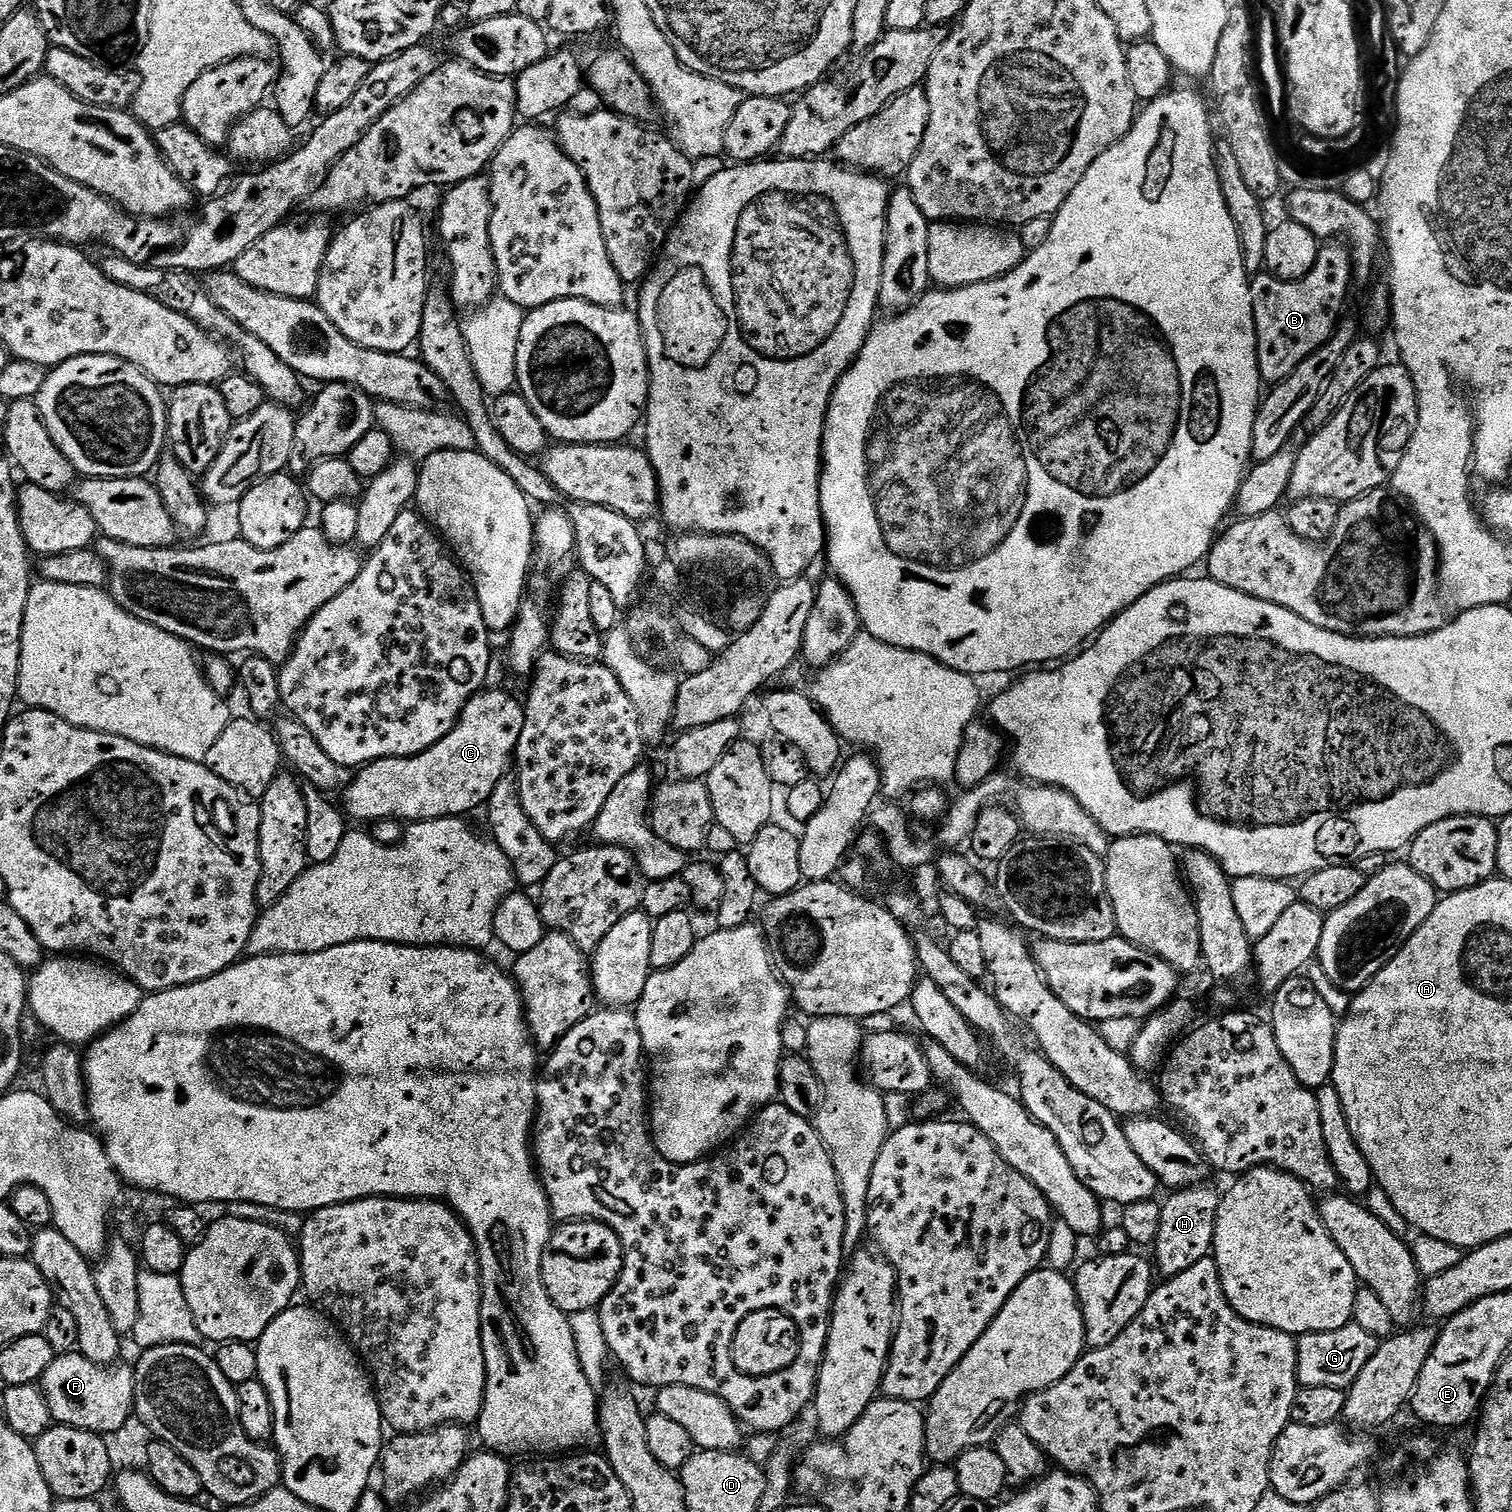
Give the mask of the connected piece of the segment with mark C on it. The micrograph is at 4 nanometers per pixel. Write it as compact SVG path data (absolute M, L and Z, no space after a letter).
M481 690L471 696L456 719L456 724L432 748L418 753L416 756L402 758L382 758L365 764L352 777L352 783L343 789L344 804L342 808L353 820L375 822L393 818L401 822L417 820L437 820L440 816L463 817L464 812L472 812L483 805L488 795L494 790L501 777L507 775L513 767L516 754L516 743L522 734L524 710L512 701L508 692L488 692Z

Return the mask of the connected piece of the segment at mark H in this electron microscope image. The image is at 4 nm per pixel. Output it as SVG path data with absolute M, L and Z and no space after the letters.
M1193 1186L1173 1191L1169 1195L1172 1197L1160 1204L1162 1222L1154 1245L1154 1251L1156 1251L1154 1264L1159 1275L1161 1272L1161 1277L1182 1274L1182 1270L1194 1266L1194 1262L1202 1262L1202 1258L1210 1255L1221 1193L1208 1187Z

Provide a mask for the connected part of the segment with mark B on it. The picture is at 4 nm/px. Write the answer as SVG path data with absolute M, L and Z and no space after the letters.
M1328 242L1314 262L1314 270L1301 280L1279 280L1267 274L1256 274L1250 280L1252 309L1256 319L1256 353L1261 381L1275 386L1287 378L1314 350L1332 337L1336 325L1345 315L1348 287L1354 284L1352 254L1344 242Z

